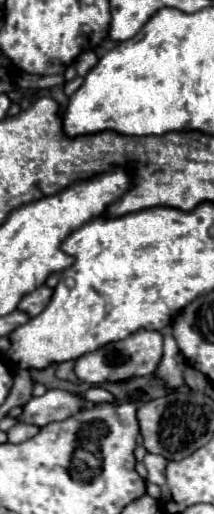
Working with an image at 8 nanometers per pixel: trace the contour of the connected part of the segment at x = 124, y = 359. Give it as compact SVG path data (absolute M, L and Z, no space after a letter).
M138 330L136 334L102 346L92 354L84 354L76 360L76 376L88 384L104 384L104 382L120 382L130 380L134 376L148 376L156 370L162 358L162 334L156 330Z

